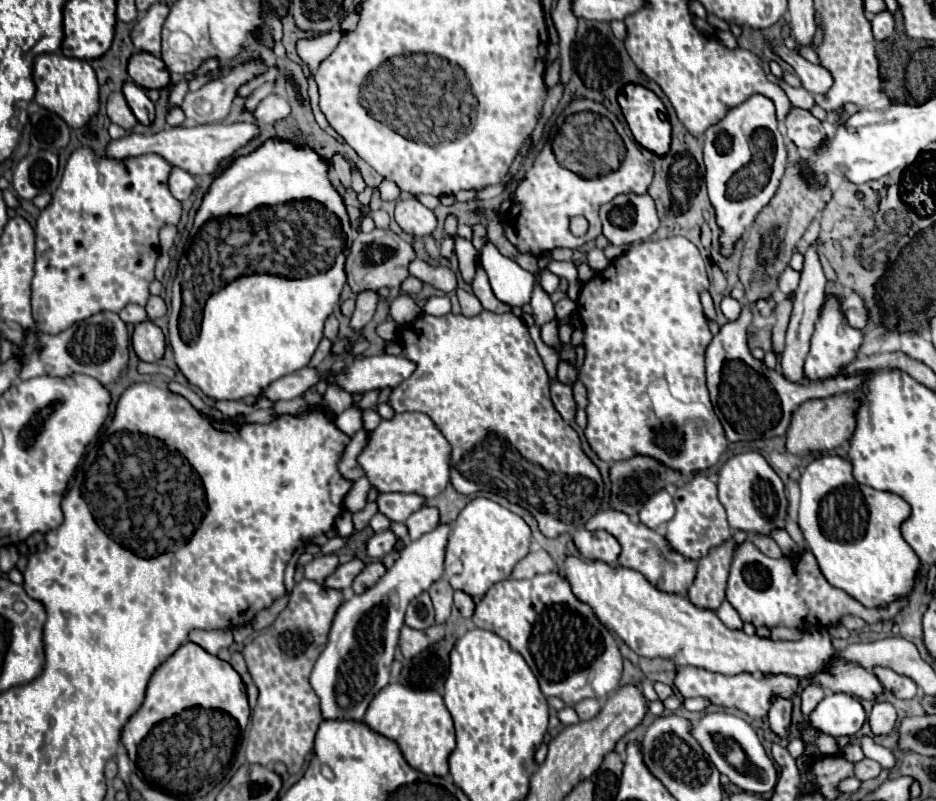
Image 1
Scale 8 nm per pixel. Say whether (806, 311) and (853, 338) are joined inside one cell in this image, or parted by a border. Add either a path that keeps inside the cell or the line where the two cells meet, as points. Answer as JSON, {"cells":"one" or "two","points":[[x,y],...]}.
{"cells":"two","points":[[804,379],[804,363],[810,350],[814,323],[819,315],[820,305],[823,305],[824,297],[828,293]]}

